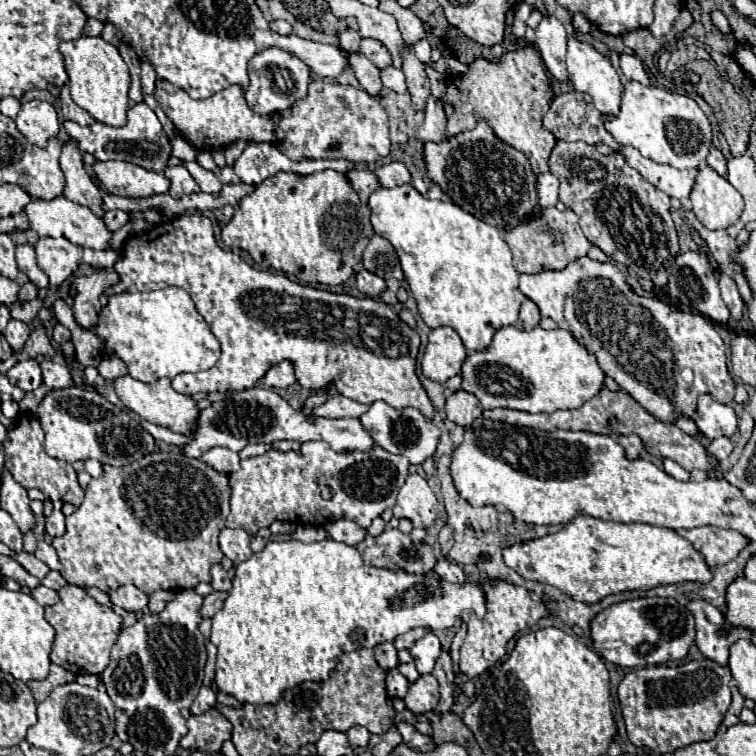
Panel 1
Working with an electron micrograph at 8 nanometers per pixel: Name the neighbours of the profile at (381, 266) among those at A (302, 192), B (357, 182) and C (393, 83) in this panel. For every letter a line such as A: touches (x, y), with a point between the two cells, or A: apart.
A: touches (364, 250)
B: apart
C: apart

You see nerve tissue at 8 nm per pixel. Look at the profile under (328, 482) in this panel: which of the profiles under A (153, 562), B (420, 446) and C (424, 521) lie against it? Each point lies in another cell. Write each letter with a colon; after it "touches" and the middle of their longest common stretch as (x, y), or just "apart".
A: touches (229, 501)
B: touches (395, 453)
C: touches (400, 488)

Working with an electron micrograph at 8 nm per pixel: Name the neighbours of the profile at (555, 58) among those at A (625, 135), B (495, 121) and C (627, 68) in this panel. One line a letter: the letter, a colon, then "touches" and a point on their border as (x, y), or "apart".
A: apart
B: touches (541, 59)
C: apart

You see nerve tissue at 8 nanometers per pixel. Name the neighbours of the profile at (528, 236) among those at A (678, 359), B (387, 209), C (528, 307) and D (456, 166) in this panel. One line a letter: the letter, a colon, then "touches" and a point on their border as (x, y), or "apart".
A: touches (554, 269)
B: touches (511, 253)
C: apart
D: touches (525, 219)

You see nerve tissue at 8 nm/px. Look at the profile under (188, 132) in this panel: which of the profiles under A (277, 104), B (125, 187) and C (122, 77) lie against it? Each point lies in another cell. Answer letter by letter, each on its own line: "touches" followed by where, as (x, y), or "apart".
A: touches (253, 108)
B: apart
C: apart

